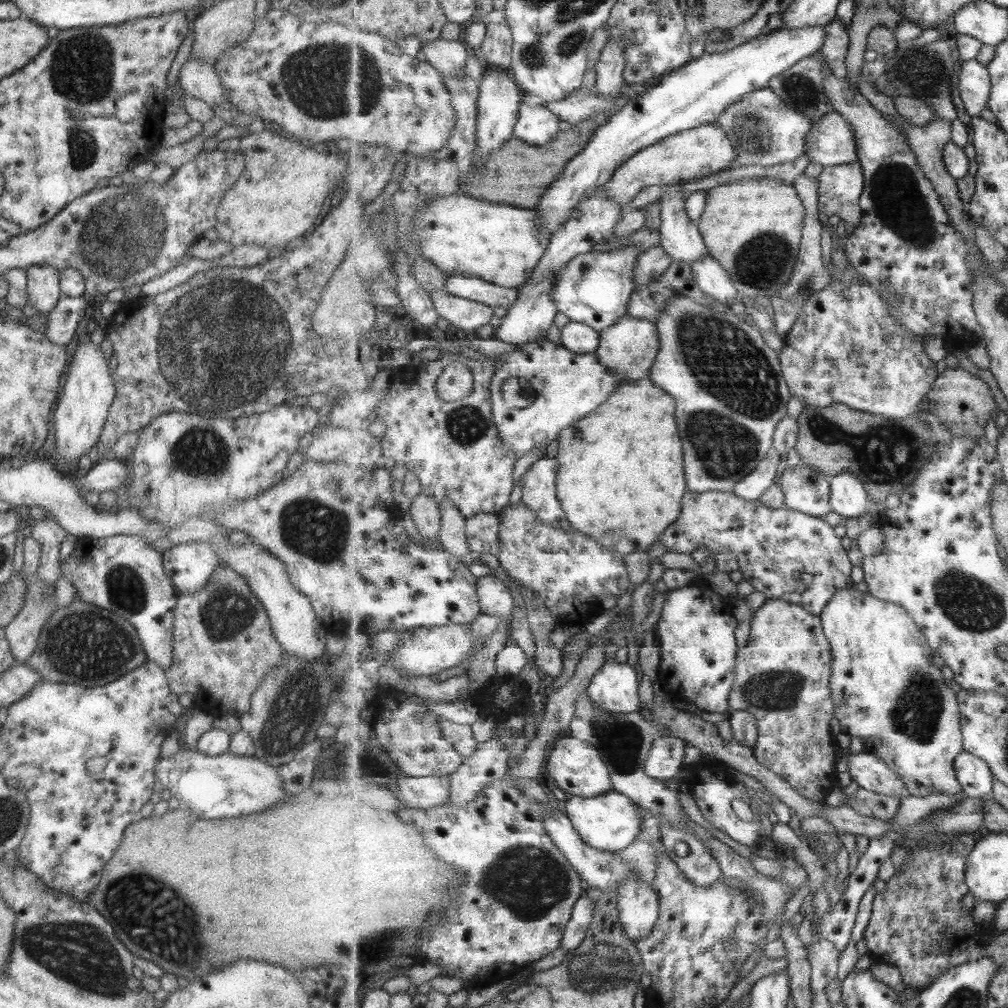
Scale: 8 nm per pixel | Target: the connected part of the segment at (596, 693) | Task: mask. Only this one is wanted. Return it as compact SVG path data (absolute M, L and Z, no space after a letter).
M608 661L592 678L588 695L595 706L615 716L640 711L640 685L637 670L627 663Z

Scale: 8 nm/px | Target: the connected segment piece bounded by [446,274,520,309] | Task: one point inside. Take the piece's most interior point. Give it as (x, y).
(465, 286)

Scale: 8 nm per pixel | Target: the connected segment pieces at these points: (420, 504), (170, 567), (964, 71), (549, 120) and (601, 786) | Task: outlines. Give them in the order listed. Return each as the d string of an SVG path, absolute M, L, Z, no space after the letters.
M421 492L414 498L410 513L419 534L428 539L439 539L442 526L440 504Z
M206 542L177 544L161 556L163 571L171 579L177 594L199 590L220 565Z
M977 59L964 61L959 77L959 91L966 112L971 116L979 116L983 108L987 108L991 96L991 74Z
M523 101L514 136L529 146L545 147L558 136L559 124L560 118L543 104L533 106Z
M570 736L556 740L549 751L545 767L548 770L547 777L552 786L566 790L571 796L591 798L613 790L608 763L604 761L600 751L585 739Z

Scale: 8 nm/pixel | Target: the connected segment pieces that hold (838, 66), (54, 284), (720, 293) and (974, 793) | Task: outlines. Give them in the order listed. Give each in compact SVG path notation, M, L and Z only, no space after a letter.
M837 19L825 28L827 40L821 50L824 60L829 64L833 74L841 80L848 79L846 58L850 48L849 30Z
M47 265L28 266L24 271L28 304L39 313L47 314L62 296L58 279L60 271Z
M711 253L701 255L699 260L692 262L692 270L697 284L715 302L730 305L739 301L741 295L730 272Z
M965 749L955 762L957 778L967 797L983 797L992 794L995 776L985 760Z

